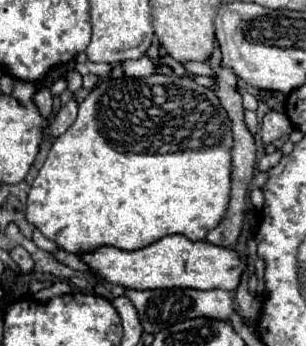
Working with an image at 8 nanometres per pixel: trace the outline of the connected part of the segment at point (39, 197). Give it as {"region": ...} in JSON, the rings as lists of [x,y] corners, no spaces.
{"region":[[[149,75],[141,79],[131,79],[131,77],[103,79],[79,103],[77,121],[55,139],[39,175],[31,185],[27,197],[27,221],[33,223],[47,239],[55,241],[61,249],[69,253],[83,253],[99,245],[113,245],[119,249],[135,251],[173,233],[185,235],[191,241],[203,241],[205,235],[219,225],[219,221],[227,211],[229,191],[231,191],[231,147],[233,147],[233,135],[231,135],[231,119],[227,117],[227,111],[219,103],[215,91],[197,85],[193,79],[177,77],[177,75]]]}

